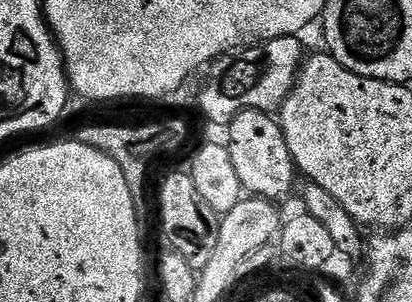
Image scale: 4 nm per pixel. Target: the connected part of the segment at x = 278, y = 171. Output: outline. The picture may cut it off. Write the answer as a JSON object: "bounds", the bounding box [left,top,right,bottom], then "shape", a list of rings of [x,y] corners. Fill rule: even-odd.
{"bounds":[225,110,297,202],"shape":[[[245,110],[232,118],[225,132],[225,145],[240,178],[242,191],[252,197],[282,202],[290,194],[291,187],[296,187],[297,169],[278,119],[270,112]]]}

